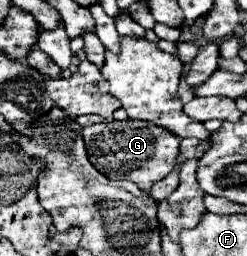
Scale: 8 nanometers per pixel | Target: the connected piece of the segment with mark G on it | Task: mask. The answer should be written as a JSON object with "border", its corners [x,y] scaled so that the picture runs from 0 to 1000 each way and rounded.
{"border":[[[453,469],[421,484],[364,484],[332,500],[332,539],[348,563],[356,625],[405,680],[445,703],[526,703],[591,750],[704,656],[729,563],[721,531],[696,531],[664,500],[567,469]]]}

